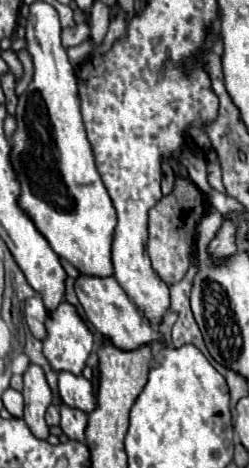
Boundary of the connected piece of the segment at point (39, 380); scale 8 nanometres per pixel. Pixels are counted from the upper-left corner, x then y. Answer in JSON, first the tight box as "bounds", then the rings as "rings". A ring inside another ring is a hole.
{"bounds":[23,365,53,439],"rings":[[[29,365],[23,379],[25,379],[25,389],[23,389],[25,415],[23,415],[23,419],[37,439],[47,439],[49,427],[45,423],[45,409],[51,405],[53,395],[45,381],[45,373],[39,365]]]}

